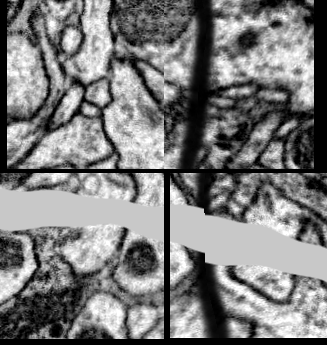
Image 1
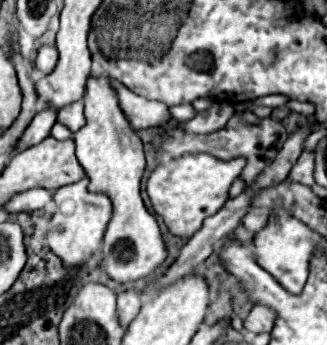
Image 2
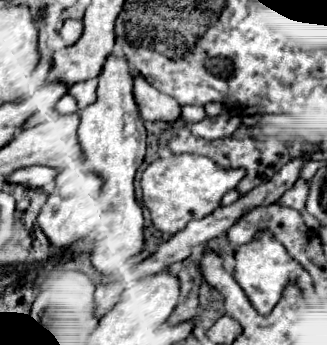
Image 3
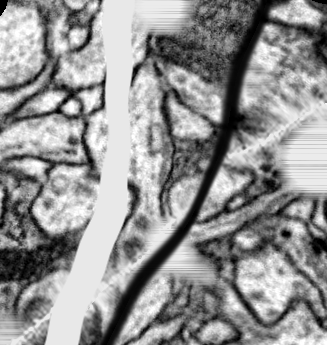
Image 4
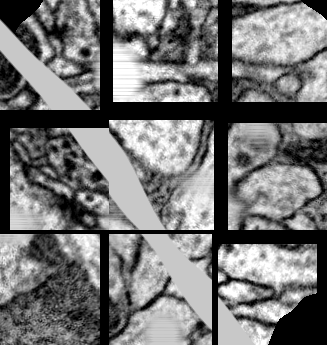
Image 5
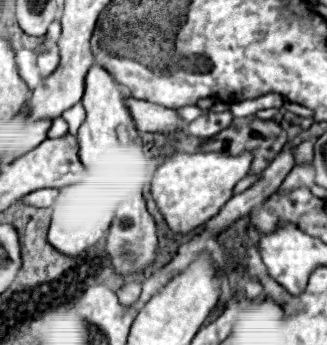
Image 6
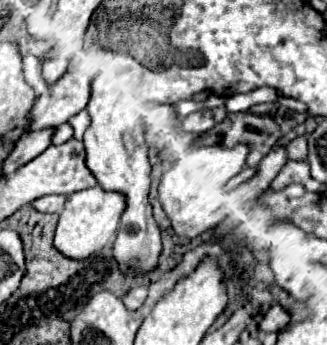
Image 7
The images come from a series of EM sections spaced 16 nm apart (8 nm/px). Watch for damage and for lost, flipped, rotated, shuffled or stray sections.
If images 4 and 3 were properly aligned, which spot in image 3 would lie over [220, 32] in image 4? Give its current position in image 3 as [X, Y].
[183, 12]

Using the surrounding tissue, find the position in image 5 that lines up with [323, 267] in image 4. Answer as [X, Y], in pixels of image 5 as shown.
[67, 11]

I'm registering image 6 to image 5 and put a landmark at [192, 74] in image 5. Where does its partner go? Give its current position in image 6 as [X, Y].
[203, 234]

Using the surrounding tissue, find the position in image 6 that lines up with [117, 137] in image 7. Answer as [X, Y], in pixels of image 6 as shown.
[111, 131]

